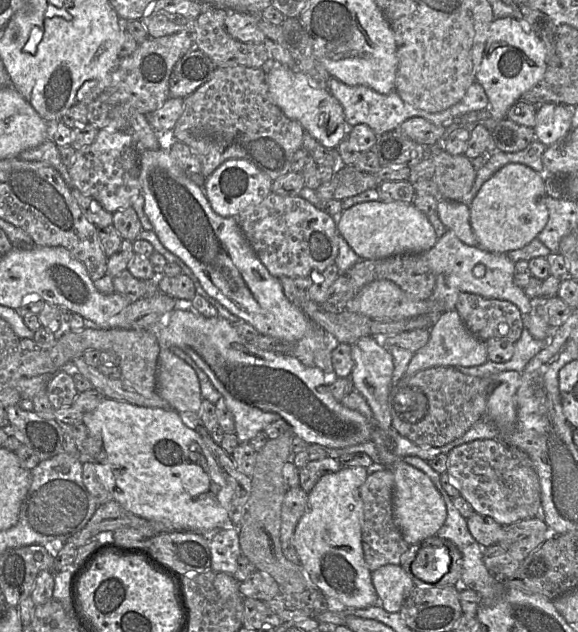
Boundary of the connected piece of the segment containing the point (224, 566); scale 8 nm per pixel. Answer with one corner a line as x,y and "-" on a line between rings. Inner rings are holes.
229,519
228,528
223,528
212,534
203,534
208,537
211,552
211,569
234,575
237,570
237,560
242,554
238,528

